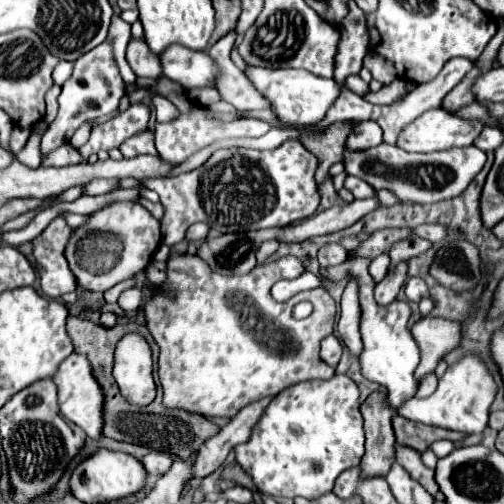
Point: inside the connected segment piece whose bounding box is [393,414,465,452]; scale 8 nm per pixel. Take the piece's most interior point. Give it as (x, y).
(418, 436)

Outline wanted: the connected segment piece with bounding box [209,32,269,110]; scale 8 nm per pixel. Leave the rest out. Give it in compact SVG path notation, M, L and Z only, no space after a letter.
M235 32L223 36L209 50L209 56L217 60L219 66L219 76L217 82L213 82L213 88L221 94L225 102L233 104L237 110L269 110L269 102L253 88L247 76L231 62L229 52L233 44L235 44Z

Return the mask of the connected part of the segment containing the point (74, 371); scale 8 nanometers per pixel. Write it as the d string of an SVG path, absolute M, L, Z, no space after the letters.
M71 354L57 368L53 382L57 384L57 402L59 402L59 410L65 416L65 420L75 422L79 428L85 430L87 436L99 438L101 428L103 428L103 390L91 374L89 360L81 354Z

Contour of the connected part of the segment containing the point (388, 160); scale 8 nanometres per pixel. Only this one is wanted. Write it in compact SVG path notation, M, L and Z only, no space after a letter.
M383 142L363 152L345 152L343 160L347 174L365 180L375 190L391 190L399 202L433 204L461 194L461 190L465 190L469 182L477 176L477 172L483 168L485 152L477 146L465 146L465 150L413 154Z

